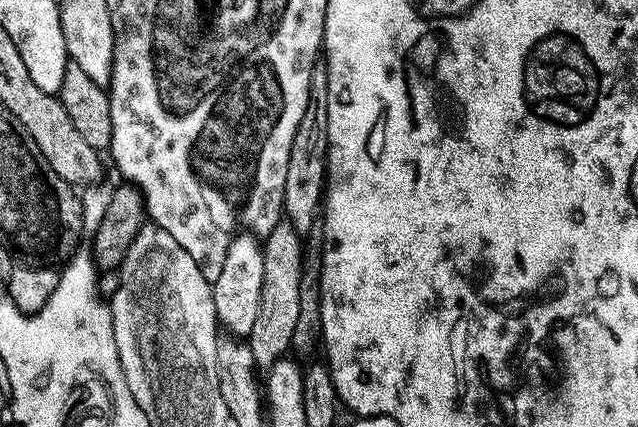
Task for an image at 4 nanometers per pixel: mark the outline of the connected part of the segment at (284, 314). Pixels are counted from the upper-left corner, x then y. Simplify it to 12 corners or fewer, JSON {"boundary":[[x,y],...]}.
{"boundary":[[266,236],[262,297],[246,346],[256,367],[285,358],[297,324],[302,236]]}

